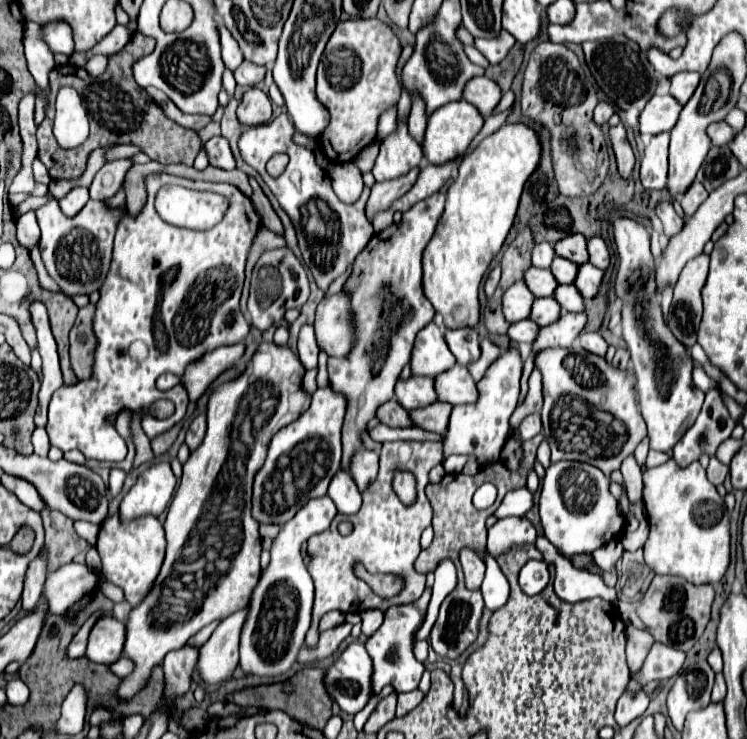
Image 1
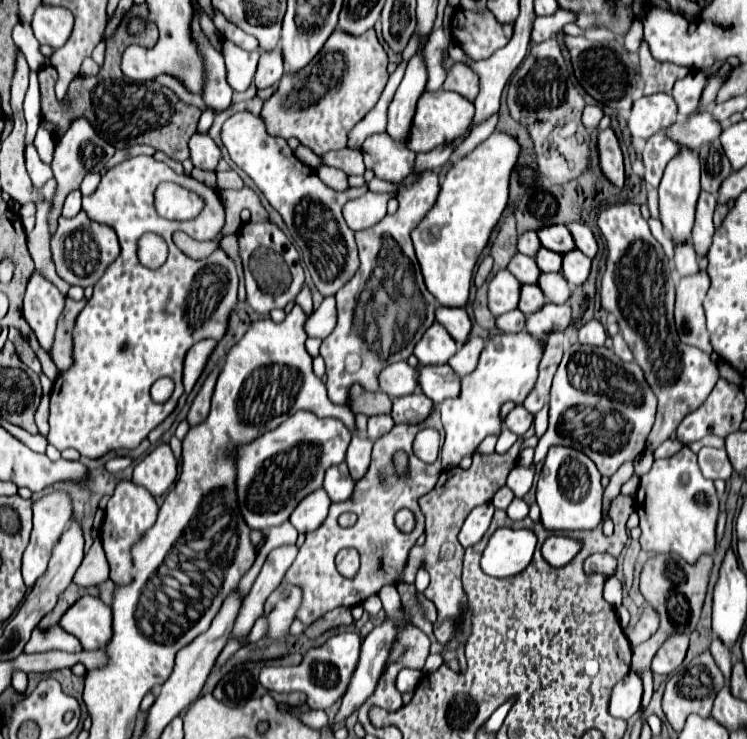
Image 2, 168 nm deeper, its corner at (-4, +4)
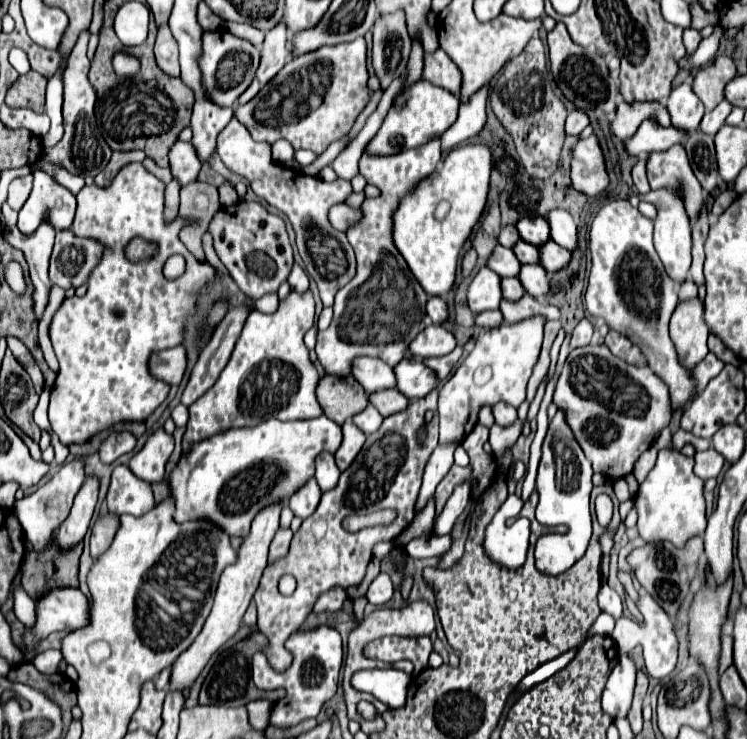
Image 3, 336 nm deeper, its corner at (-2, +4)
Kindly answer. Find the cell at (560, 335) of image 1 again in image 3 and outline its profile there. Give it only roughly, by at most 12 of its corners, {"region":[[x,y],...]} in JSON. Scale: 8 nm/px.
{"region":[[530,295],[516,303],[502,299],[504,323],[518,323],[542,315],[560,319],[560,311]]}

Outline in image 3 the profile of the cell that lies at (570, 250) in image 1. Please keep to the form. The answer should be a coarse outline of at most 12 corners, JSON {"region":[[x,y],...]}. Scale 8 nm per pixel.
{"region":[[526,217],[516,223],[522,241],[542,245],[550,241],[544,217]]}

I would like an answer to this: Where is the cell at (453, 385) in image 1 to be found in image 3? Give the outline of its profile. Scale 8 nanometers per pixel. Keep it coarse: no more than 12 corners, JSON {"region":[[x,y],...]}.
{"region":[[420,359],[394,367],[398,391],[410,399],[426,397],[440,381]]}

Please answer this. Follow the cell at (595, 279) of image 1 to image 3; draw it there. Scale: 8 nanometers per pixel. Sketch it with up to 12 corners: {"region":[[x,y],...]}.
{"region":[[548,241],[540,247],[548,273],[568,267],[572,253]]}

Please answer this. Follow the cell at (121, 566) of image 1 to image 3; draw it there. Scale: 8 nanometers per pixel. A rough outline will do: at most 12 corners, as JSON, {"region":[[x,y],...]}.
{"region":[[126,465],[114,469],[110,513],[146,515],[156,505],[150,485]]}

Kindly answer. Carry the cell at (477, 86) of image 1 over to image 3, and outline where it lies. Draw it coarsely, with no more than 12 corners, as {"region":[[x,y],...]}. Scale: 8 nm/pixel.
{"region":[[442,49],[426,53],[422,79],[454,95],[460,69]]}

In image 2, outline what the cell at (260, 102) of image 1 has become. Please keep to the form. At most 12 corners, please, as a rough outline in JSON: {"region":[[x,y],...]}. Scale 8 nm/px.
{"region":[[264,51],[254,83],[258,89],[274,85],[284,75],[282,51]]}

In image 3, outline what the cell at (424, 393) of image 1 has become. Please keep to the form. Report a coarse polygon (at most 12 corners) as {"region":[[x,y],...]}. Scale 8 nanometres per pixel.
{"region":[[354,359],[354,379],[376,393],[396,387],[382,359]]}

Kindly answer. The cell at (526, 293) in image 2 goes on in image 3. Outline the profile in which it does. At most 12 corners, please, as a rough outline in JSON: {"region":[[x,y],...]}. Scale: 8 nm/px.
{"region":[[502,279],[502,295],[518,301],[526,295],[518,279]]}

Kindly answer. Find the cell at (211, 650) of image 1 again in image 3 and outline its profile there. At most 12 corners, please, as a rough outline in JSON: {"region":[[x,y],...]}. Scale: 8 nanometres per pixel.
{"region":[[278,529],[270,545],[268,565],[286,557],[292,541],[290,529]]}

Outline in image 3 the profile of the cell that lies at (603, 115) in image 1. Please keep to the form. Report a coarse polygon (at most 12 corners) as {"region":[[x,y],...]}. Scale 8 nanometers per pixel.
{"region":[[574,109],[566,119],[566,133],[580,135],[588,123],[584,111]]}

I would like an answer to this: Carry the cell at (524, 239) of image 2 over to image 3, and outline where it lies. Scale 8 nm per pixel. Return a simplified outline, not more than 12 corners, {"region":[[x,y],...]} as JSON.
{"region":[[514,225],[502,227],[500,245],[514,247],[518,229]]}

